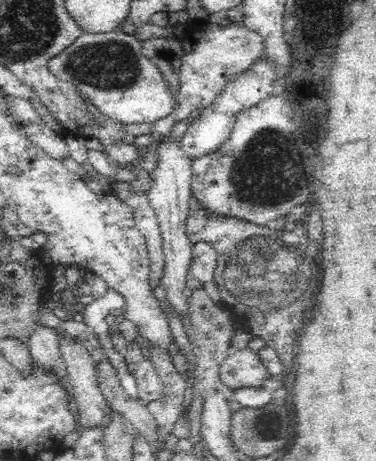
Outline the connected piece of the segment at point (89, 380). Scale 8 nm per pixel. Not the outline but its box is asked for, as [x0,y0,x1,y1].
[57,331,118,431]

